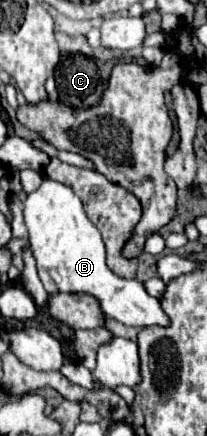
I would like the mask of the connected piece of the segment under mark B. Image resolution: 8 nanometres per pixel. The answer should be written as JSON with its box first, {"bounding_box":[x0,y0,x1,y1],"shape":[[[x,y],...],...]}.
{"bounding_box":[24,178,170,326],"shape":[[[44,178],[40,188],[30,192],[24,200],[24,222],[30,232],[30,244],[38,264],[38,274],[48,294],[90,294],[100,300],[104,314],[126,326],[170,326],[170,318],[162,310],[160,300],[152,298],[142,282],[120,278],[106,266],[102,236],[98,228],[88,220],[82,202],[78,196],[74,196],[72,188],[62,182]]]}

